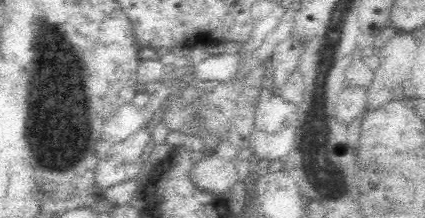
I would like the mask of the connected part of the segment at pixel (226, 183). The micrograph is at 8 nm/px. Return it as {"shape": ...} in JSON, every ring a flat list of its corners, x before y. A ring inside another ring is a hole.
{"shape":[[206,154,188,168,190,183,204,193,224,192,239,188,241,179,232,159]]}

